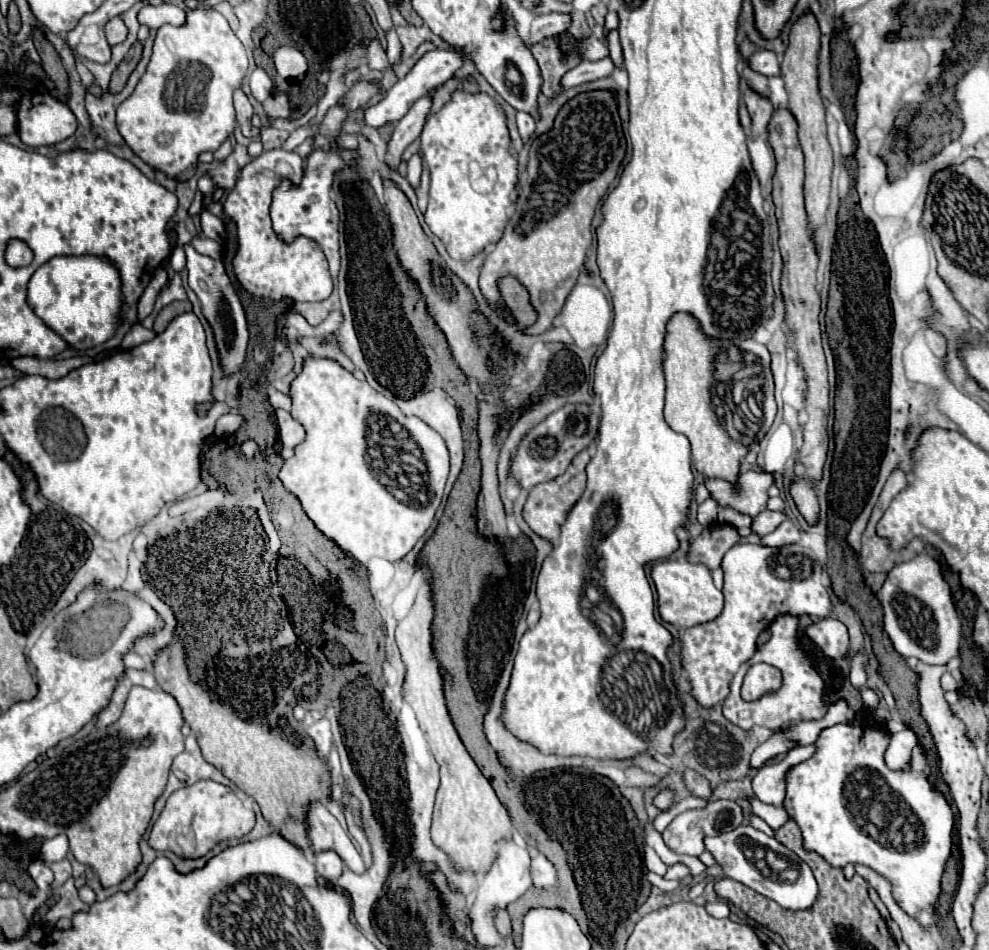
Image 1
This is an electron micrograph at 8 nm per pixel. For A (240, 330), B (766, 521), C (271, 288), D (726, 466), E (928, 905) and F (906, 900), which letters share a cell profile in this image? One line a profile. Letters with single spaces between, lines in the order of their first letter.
A
B
C
D
E F

